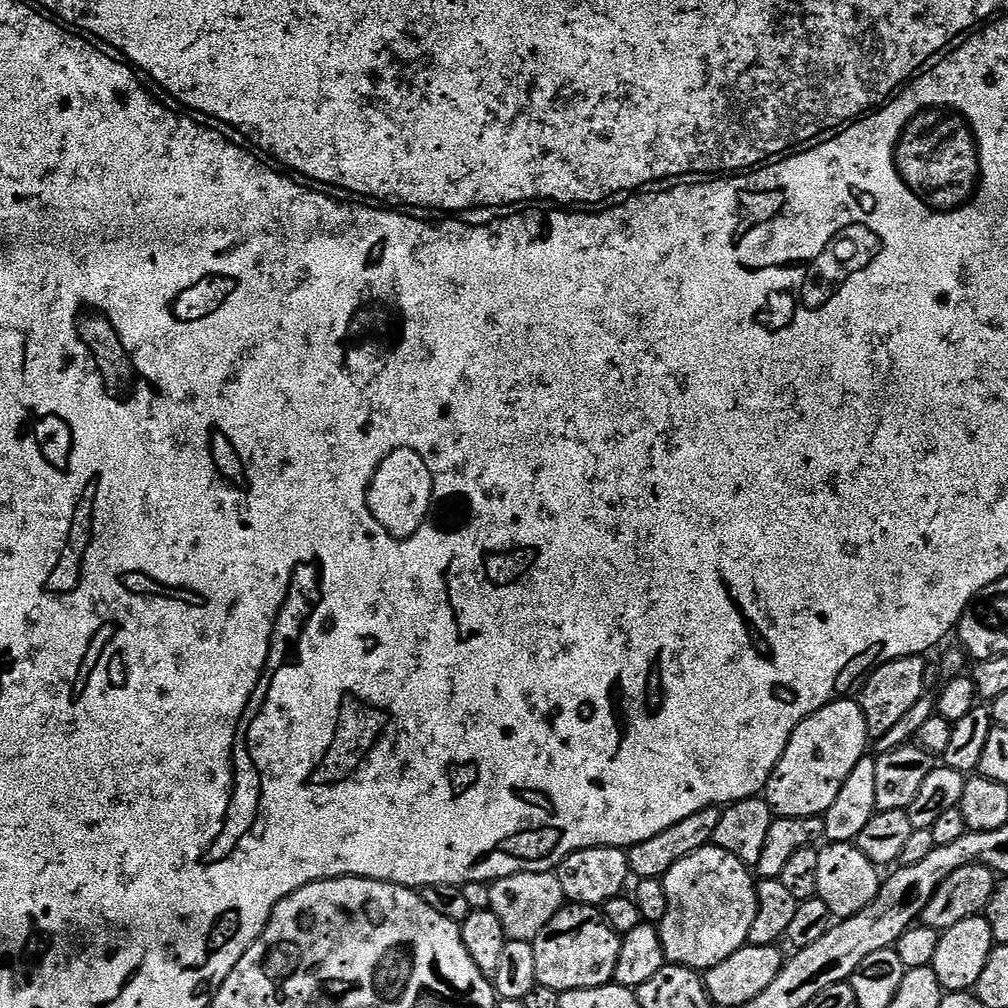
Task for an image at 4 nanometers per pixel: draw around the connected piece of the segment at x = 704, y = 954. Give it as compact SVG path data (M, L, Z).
M709 846L682 858L662 879L666 910L658 927L667 963L706 970L726 962L730 954L748 943L756 913L757 886L749 865L726 850Z

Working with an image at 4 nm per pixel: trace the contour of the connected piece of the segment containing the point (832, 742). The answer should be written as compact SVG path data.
M837 698L806 717L794 730L778 766L768 779L763 799L768 801L777 817L802 818L823 817L830 810L842 782L850 778L850 770L869 751L870 737L866 718L859 703L852 698Z

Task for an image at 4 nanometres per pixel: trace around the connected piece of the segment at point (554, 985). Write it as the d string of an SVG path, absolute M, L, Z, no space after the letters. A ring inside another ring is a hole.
M565 903L531 941L537 984L562 993L613 983L621 939L621 933L614 931L600 915L599 907Z

